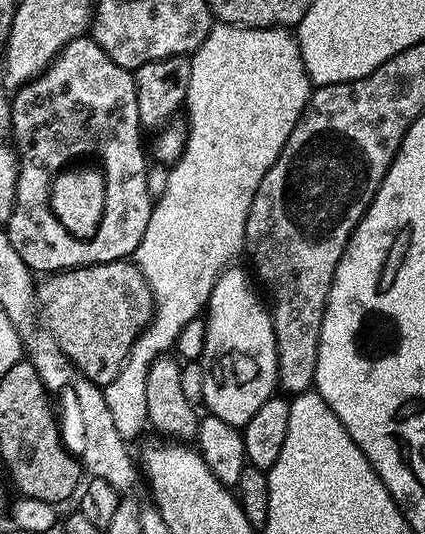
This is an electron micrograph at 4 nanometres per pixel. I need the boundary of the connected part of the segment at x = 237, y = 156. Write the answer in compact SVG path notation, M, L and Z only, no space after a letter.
M215 22L211 26L208 37L204 37L204 41L197 44L193 48L194 55L189 56L190 61L190 80L188 81L188 93L184 104L185 114L190 114L189 126L194 127L230 127L230 143L234 146L234 152L230 155L230 164L226 167L226 172L222 172L214 163L206 163L210 159L210 155L206 151L198 151L194 155L194 163L189 163L189 158L183 157L173 166L169 168L170 175L166 179L166 192L162 196L157 196L154 204L154 212L150 214L148 221L148 229L144 229L144 237L140 241L136 252L136 262L144 277L147 279L148 285L151 287L151 293L154 294L154 317L149 326L139 335L134 343L134 347L130 351L125 363L122 366L122 371L115 377L110 384L104 387L106 400L108 401L108 409L112 409L112 421L116 421L116 429L120 429L120 437L127 441L133 441L142 431L142 426L147 426L148 420L146 417L146 402L144 401L144 385L146 378L150 372L150 365L158 358L159 355L169 352L170 346L177 341L182 335L182 330L193 321L194 318L201 316L207 310L207 303L213 286L216 285L217 279L222 271L231 266L234 254L239 250L243 250L246 242L246 218L250 212L252 205L252 197L256 193L256 189L260 185L260 181L264 177L264 173L268 173L270 166L276 161L276 157L284 149L284 145L288 141L288 137L292 133L292 129L297 125L299 119L302 118L302 111L306 107L306 102L310 100L312 94L312 84L310 78L306 75L304 69L304 61L302 54L298 48L297 38L289 30L279 29L277 27L268 28L250 28L234 26L232 24Z

